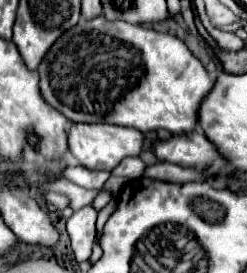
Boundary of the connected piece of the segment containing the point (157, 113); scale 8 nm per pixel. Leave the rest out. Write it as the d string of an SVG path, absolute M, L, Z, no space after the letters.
M98 16L96 20L80 20L64 36L60 36L38 66L38 72L44 100L72 122L130 126L144 134L158 128L164 128L174 136L196 130L200 104L214 86L206 68L180 38L146 26L110 22L104 16Z

